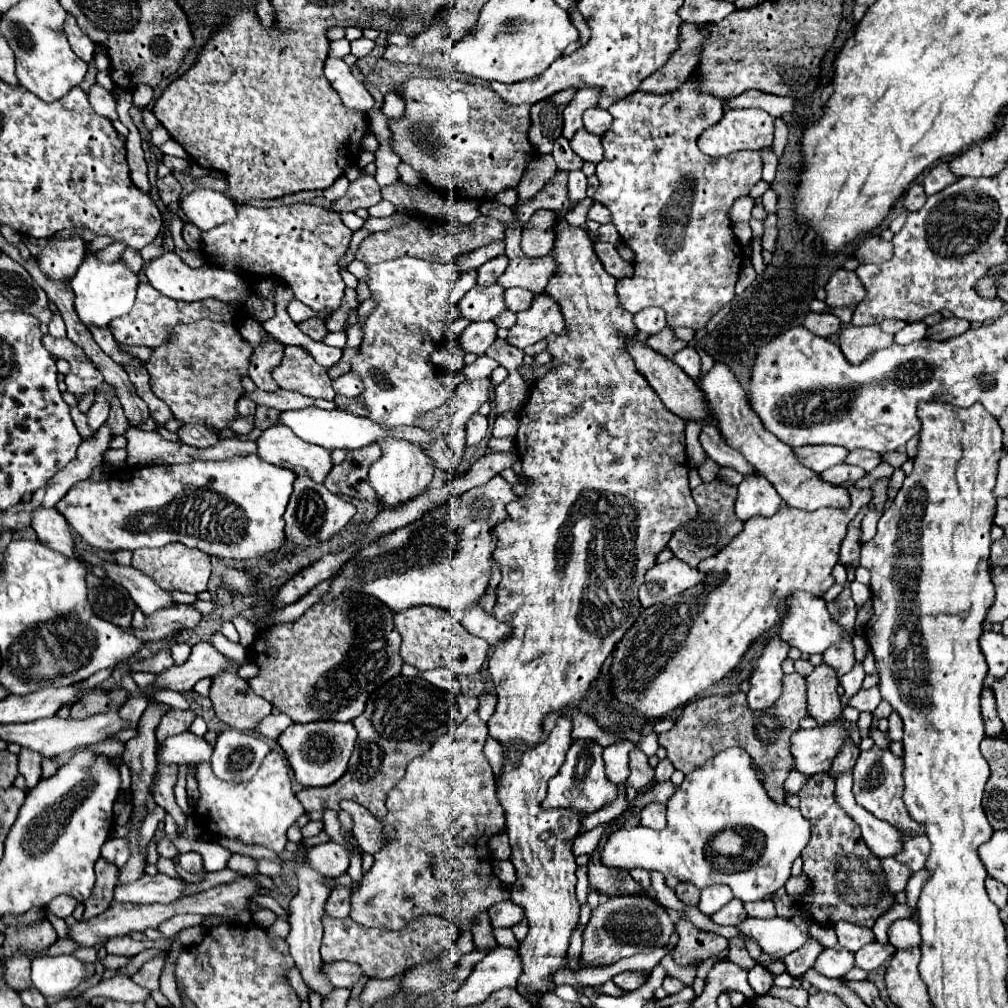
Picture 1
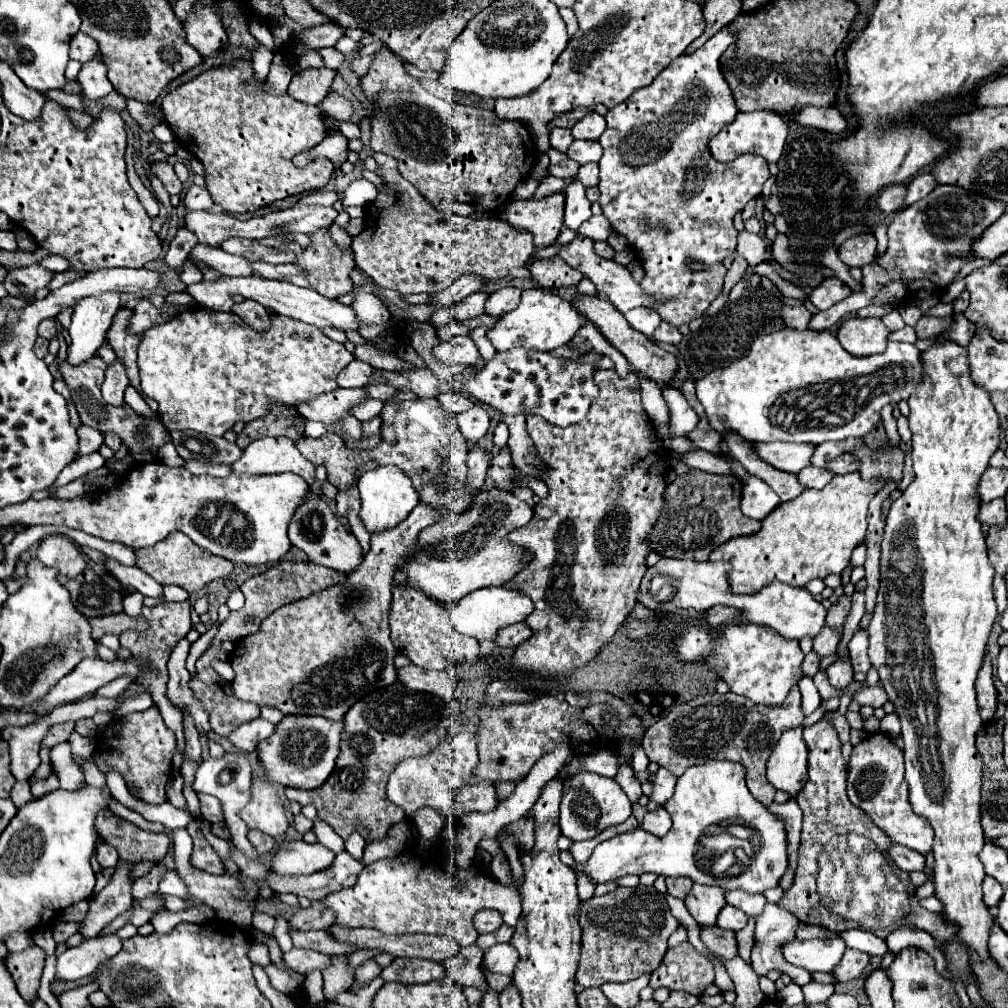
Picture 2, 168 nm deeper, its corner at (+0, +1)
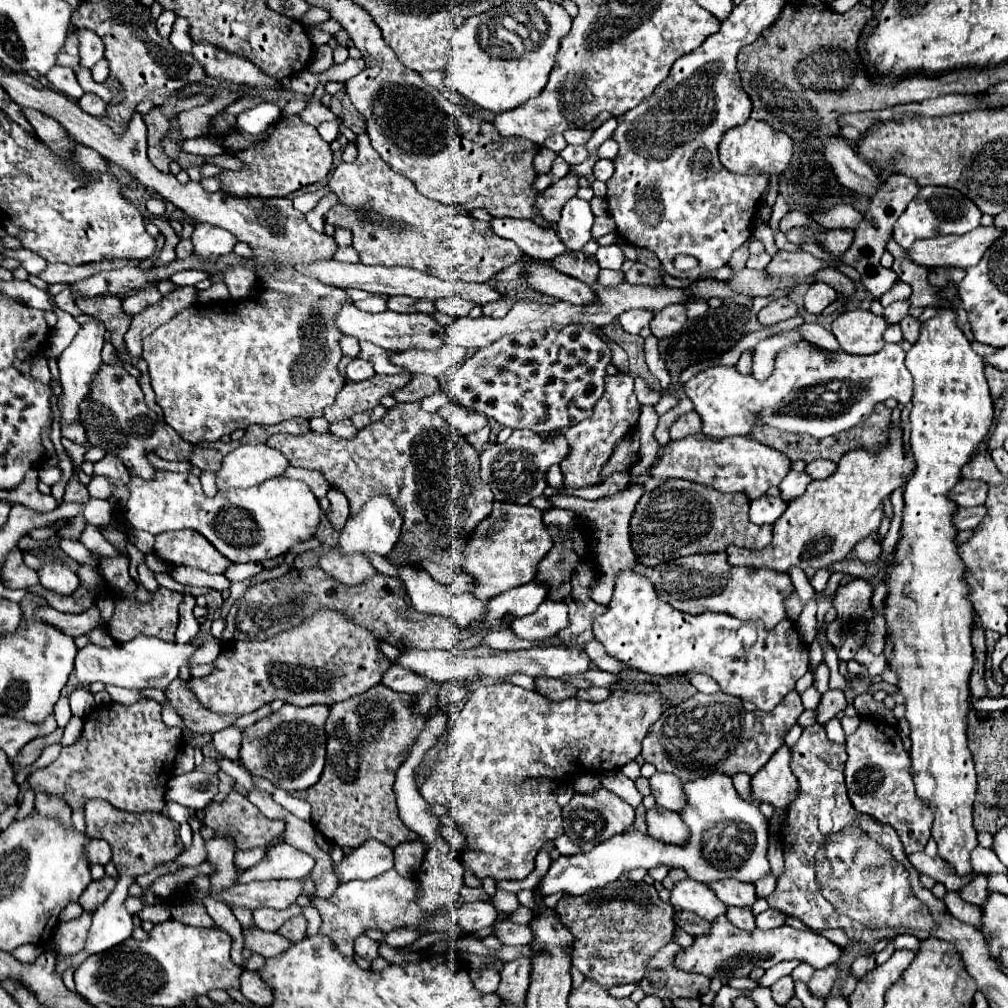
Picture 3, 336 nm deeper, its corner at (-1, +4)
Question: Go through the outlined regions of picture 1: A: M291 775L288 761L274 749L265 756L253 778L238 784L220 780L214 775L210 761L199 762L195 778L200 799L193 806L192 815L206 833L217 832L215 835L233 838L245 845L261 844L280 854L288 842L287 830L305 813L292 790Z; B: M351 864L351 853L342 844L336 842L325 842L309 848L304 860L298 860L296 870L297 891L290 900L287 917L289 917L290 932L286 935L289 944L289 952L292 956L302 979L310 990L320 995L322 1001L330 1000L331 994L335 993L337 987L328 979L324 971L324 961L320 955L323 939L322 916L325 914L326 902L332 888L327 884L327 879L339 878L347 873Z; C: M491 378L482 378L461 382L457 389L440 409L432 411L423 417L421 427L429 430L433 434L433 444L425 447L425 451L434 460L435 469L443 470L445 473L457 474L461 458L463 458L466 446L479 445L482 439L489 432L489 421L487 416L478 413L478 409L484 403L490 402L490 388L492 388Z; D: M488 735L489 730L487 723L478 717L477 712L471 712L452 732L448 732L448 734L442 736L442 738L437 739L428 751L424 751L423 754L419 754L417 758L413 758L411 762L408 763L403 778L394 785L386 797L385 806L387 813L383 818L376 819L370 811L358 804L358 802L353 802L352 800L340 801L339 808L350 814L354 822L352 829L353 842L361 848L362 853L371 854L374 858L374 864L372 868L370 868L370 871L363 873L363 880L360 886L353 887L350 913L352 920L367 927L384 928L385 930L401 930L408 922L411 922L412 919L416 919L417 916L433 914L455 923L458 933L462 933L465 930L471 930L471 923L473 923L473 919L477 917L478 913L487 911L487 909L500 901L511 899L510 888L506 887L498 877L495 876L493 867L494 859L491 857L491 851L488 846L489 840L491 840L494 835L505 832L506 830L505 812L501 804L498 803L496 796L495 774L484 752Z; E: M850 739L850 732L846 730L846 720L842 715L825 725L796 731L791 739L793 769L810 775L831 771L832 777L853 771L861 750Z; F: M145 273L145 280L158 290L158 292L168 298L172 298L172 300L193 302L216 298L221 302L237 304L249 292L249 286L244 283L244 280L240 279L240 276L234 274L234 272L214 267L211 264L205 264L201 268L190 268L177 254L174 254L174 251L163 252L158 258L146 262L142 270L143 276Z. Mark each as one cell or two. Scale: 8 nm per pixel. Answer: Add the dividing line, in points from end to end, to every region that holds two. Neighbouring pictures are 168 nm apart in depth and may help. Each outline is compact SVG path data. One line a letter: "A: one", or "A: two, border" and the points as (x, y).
A: one
B: two, border (304, 861), (307, 861), (327, 878)
C: two, border (477, 412), (465, 426), (464, 438), (467, 445)
D: two, border (378, 819), (377, 821), (382, 831), (382, 843), (373, 855)
E: two, border (849, 741), (833, 758), (831, 770)
F: one

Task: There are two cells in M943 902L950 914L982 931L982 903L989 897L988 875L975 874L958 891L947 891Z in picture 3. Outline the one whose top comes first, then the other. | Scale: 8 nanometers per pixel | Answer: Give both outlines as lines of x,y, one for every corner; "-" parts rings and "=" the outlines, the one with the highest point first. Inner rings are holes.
975,874
969,883
958,890
959,897
964,901
982,907
982,903
986,902
989,897
988,875
=
947,891
943,902
947,905
950,914
975,929
982,931
982,907
964,901
958,891

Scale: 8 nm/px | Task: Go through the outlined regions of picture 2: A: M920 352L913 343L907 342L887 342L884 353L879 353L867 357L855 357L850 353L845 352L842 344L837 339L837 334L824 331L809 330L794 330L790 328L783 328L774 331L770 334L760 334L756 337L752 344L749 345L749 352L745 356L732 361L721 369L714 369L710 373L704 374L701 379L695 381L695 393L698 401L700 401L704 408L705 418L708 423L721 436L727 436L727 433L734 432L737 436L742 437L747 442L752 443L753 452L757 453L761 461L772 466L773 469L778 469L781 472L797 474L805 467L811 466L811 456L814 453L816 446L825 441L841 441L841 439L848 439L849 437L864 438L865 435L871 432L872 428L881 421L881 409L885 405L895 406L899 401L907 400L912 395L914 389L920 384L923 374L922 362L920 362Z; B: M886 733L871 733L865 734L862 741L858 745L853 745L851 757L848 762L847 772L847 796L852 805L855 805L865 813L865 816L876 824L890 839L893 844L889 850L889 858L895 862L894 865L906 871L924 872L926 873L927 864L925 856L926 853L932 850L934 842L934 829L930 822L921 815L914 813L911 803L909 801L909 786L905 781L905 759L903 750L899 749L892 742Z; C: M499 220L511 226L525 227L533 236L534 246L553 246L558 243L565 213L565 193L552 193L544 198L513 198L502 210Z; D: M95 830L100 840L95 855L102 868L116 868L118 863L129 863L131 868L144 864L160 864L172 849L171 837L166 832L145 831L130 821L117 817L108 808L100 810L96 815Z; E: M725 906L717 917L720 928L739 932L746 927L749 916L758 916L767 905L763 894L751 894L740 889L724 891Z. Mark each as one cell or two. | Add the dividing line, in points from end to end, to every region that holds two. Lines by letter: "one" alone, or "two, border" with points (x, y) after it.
A: two, border (752, 443), (754, 441), (787, 441), (812, 443), (815, 446)
B: two, border (893, 843), (902, 844), (924, 854)
C: one
D: two, border (100, 841), (108, 842), (115, 849), (118, 855), (118, 862)
E: two, border (725, 904), (727, 903), (739, 908), (748, 916)

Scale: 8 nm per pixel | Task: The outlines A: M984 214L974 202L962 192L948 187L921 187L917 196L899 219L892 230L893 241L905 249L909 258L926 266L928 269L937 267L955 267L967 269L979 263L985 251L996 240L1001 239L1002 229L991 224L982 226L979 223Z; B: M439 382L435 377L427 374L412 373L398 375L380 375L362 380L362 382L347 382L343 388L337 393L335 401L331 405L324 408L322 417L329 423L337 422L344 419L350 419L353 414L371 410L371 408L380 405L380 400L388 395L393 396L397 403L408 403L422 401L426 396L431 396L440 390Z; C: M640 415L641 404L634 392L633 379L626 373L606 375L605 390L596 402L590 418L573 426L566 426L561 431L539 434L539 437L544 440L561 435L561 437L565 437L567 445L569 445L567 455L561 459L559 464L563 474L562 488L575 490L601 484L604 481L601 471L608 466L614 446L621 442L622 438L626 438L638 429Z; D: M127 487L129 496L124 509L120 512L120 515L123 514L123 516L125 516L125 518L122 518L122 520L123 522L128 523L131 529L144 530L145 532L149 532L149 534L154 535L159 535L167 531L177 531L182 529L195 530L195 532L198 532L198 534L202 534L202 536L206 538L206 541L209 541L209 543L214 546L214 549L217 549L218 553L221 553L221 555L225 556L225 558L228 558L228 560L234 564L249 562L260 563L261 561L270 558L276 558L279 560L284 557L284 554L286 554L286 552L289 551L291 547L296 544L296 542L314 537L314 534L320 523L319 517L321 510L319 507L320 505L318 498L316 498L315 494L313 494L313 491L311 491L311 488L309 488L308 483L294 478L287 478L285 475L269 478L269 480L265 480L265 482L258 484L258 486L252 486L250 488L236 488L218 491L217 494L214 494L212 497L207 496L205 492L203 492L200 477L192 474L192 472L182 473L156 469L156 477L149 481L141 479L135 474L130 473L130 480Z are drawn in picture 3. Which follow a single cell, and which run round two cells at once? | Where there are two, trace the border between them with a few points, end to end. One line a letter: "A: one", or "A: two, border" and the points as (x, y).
A: two, border (979, 225), (962, 234), (943, 234), (918, 238), (906, 250)
B: two, border (411, 374), (407, 383), (389, 394)
C: one
D: one

